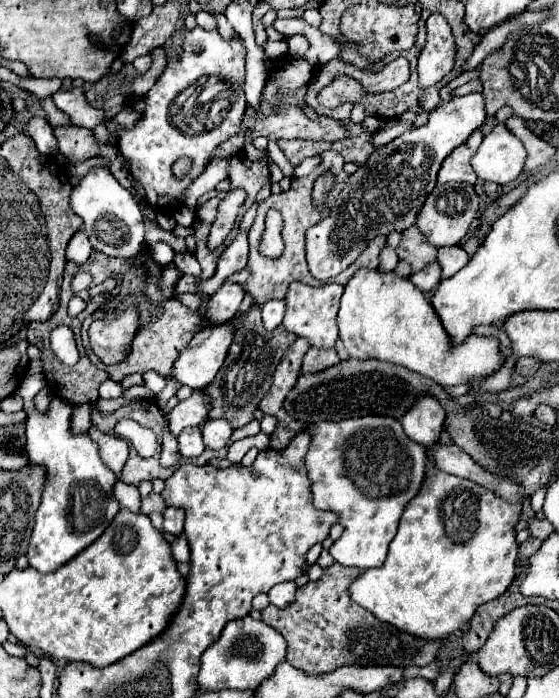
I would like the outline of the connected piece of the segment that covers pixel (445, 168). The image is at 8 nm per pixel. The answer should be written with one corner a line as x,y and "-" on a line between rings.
478,130
464,144
460,144
456,150
452,150
452,154
442,162
442,168
440,168
440,174
438,174
438,184
448,184
448,182
474,184
476,174
470,166
470,158
478,150
480,142
482,142
482,134

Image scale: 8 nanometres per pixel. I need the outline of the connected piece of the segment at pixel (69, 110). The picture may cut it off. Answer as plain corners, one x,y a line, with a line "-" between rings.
82,88
58,90
54,98
56,98
56,106
72,118
74,126
84,126
92,130
96,124
104,120
104,112
86,102

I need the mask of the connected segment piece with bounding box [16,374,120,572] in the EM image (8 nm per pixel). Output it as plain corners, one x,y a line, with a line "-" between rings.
42,374
24,376
16,390
24,398
24,410
28,412
26,418
28,458
30,462
46,466
42,502
40,508
36,510
26,558
32,568
40,572
54,572
58,566
66,564
86,546
90,546
106,530
106,526
120,510
120,504
112,494
116,474
102,464
98,446
90,440
88,434
74,436
70,432
70,414
72,414
70,402
56,396
46,414
34,410
32,398
42,390
42,380
44,380

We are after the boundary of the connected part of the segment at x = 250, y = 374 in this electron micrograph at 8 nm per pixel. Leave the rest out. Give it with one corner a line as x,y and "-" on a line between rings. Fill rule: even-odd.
252,304
252,308
244,314
242,324
236,330
234,342
228,350
222,370
216,374
216,380
210,382
208,394
212,396
212,410
208,418
224,418
230,422
232,428
242,428
254,420
254,410
258,408
260,398
268,392
272,384
272,374
286,352
286,348
296,340
292,332
278,326
276,330
268,332
262,326
260,306

